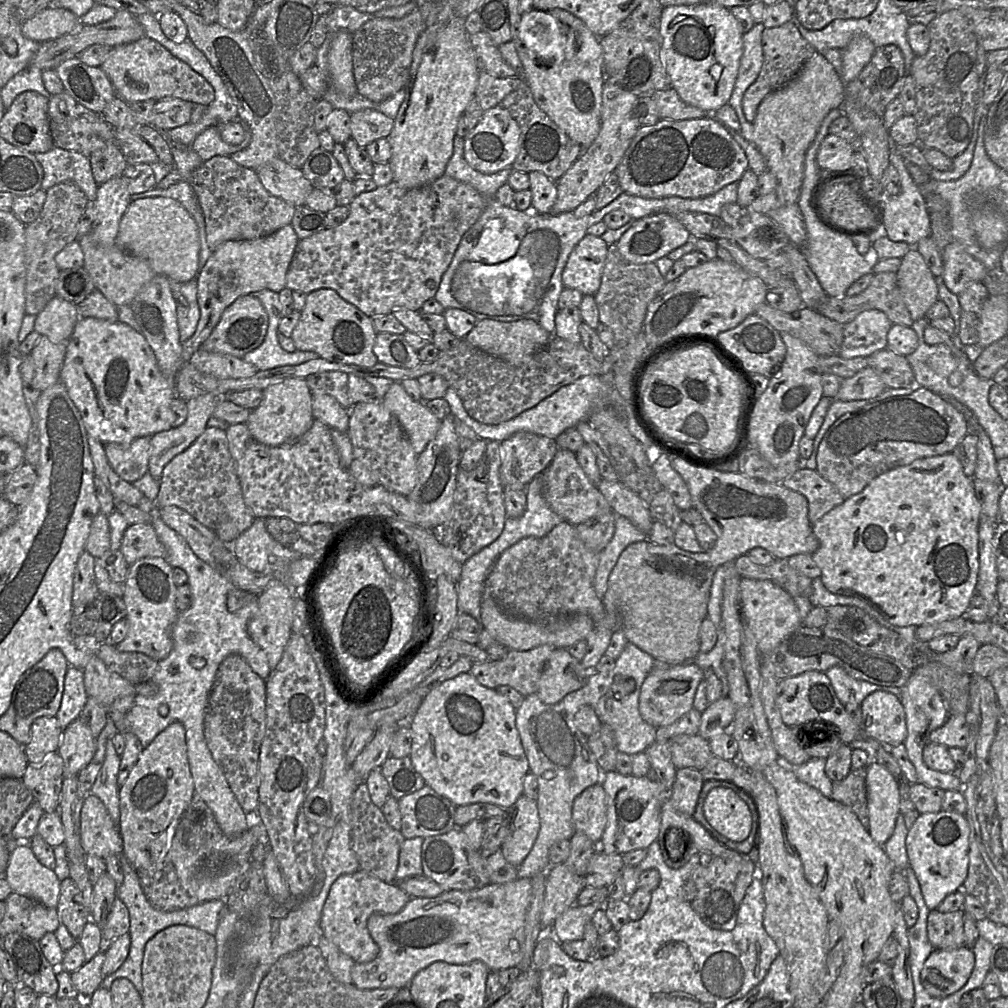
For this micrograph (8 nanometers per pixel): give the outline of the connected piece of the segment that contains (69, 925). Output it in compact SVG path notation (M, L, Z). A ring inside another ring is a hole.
M71 878L60 882L60 895L56 910L61 924L76 940L91 920L90 910L80 903L80 898L79 889Z

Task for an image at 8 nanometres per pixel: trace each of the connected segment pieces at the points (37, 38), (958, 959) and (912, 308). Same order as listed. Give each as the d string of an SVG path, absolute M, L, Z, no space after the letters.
M51 5L21 24L23 35L35 42L44 43L71 33L81 21L70 11Z
M966 946L950 950L935 949L924 962L921 983L929 995L948 997L966 984L974 965L974 953Z
M915 248L902 258L897 284L913 321L924 318L938 300L936 278Z

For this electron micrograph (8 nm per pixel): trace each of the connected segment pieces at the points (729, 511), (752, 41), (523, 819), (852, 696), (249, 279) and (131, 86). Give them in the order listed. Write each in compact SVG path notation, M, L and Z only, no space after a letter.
M669 455L672 467L688 485L693 507L696 508L717 536L712 549L692 553L680 549L674 543L662 546L649 540L630 544L618 558L608 580L608 589L602 598L606 613L617 617L618 628L627 642L637 646L659 662L671 666L693 661L700 653L699 631L707 618L710 588L717 568L734 562L751 549L761 547L776 559L788 559L796 554L812 555L819 547L808 517L807 498L781 483L771 483L751 478L740 472L722 472L718 469L696 467L684 459Z
M756 23L743 34L743 54L740 67L733 92L727 102L738 116L741 136L750 143L753 143L753 126L743 113L742 99L747 88L757 79L763 64L761 36L764 29L763 24Z
M522 794L514 805L506 810L508 833L500 848L504 858L519 870L540 830L537 801Z
M833 666L824 673L830 679L835 693L843 705L849 702L861 704L869 694L875 691L894 694L898 698L901 696L901 688L881 686L855 679L840 666Z
M289 224L266 237L224 242L211 254L196 277L200 318L194 334L182 342L184 362L190 361L191 355L200 349L218 324L224 310L236 299L261 290L279 293L286 288L286 274L298 241Z
M143 37L128 45L112 47L100 68L109 78L116 95L128 104L174 97L193 104L209 105L215 97L214 89L205 77L151 38Z

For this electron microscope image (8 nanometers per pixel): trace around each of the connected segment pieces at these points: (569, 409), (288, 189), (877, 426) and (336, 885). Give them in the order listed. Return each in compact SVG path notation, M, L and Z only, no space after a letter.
M596 375L583 376L563 386L536 406L525 410L510 420L496 425L482 424L471 418L465 411L461 399L452 388L447 389L443 398L448 402L451 414L456 419L465 423L480 438L500 443L520 431L531 432L556 440L562 432L570 428L576 428L580 422L590 422L591 414L595 408L600 408L606 404L615 402L626 403L626 400L621 397L615 388L604 384L599 376Z
M279 157L261 166L256 174L266 191L294 208L304 206L314 188L301 169L288 165Z
M923 386L907 388L913 388L909 395L867 399L870 404L845 413L824 435L817 452L816 471L832 483L845 499L860 493L872 480L891 469L920 458L952 453L970 432L969 421L940 395Z
M360 869L352 874L339 876L330 887L320 919L320 934L355 963L370 962L379 954L379 946L367 928L368 918L374 913L396 914L411 898L396 883L374 884L371 881L382 880Z

